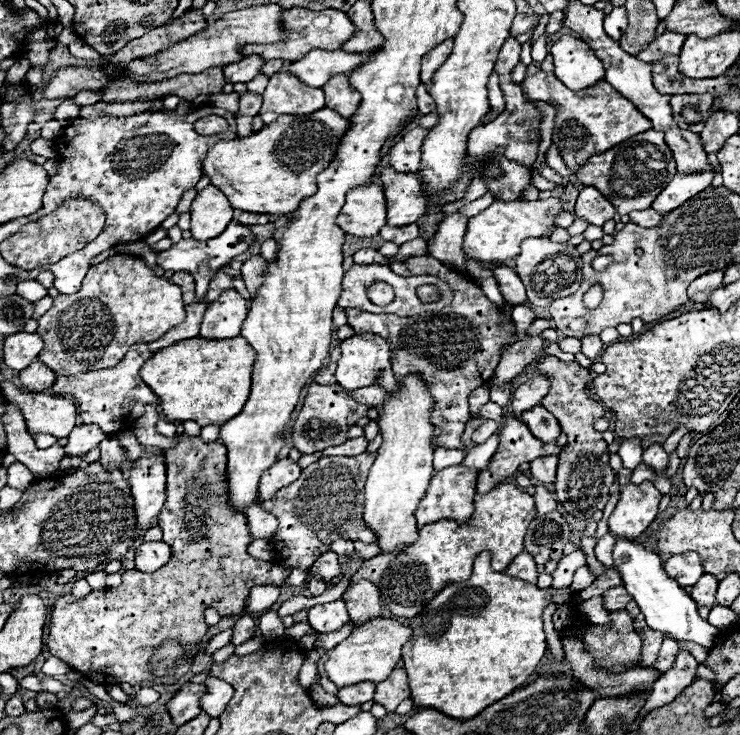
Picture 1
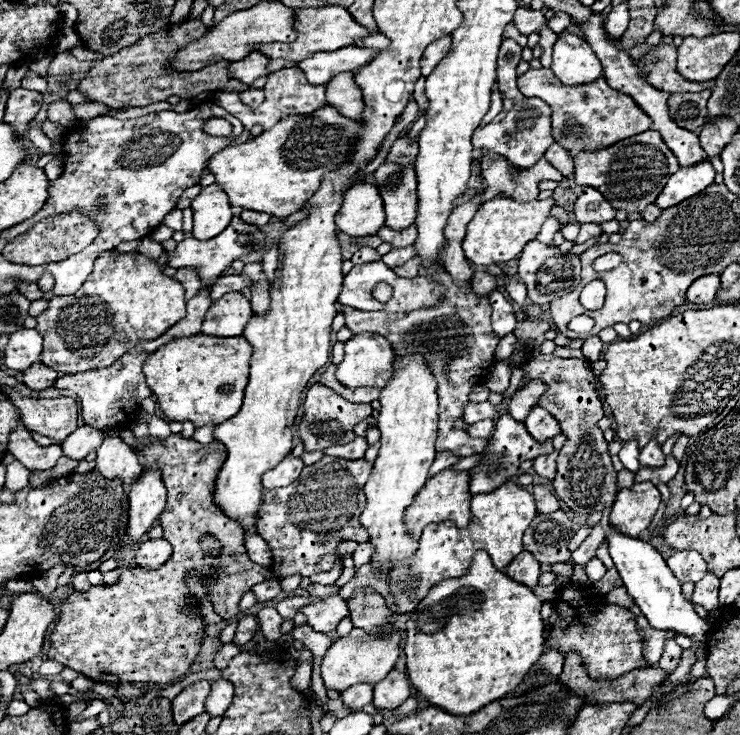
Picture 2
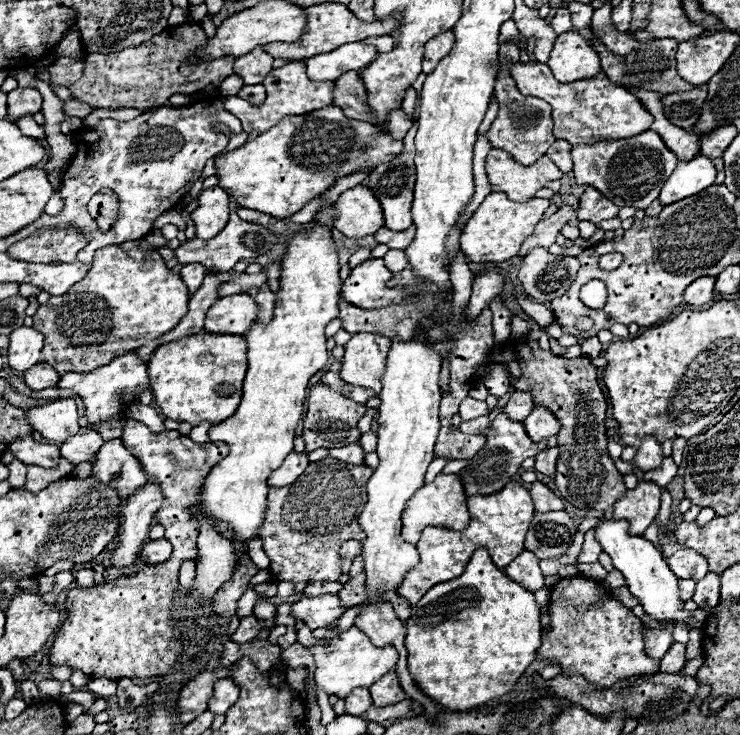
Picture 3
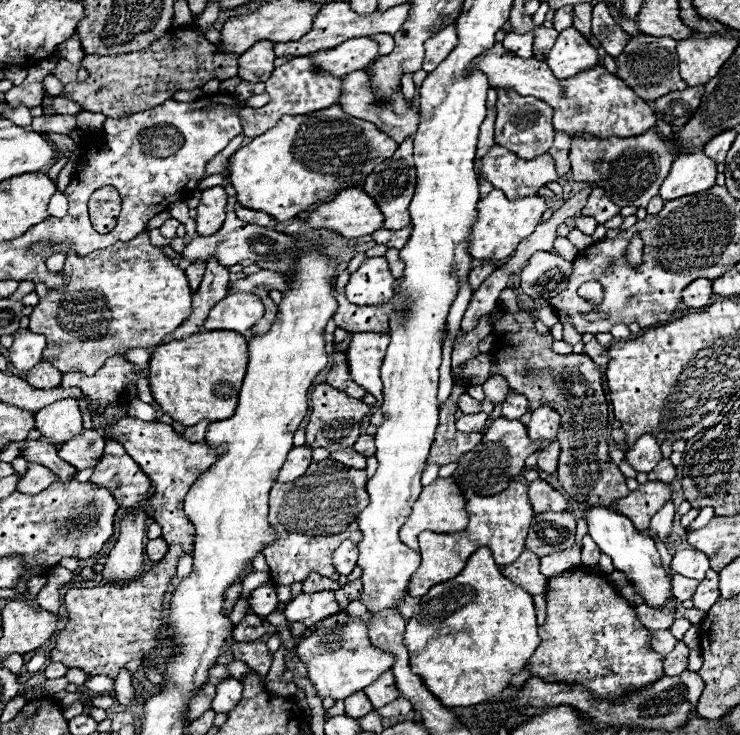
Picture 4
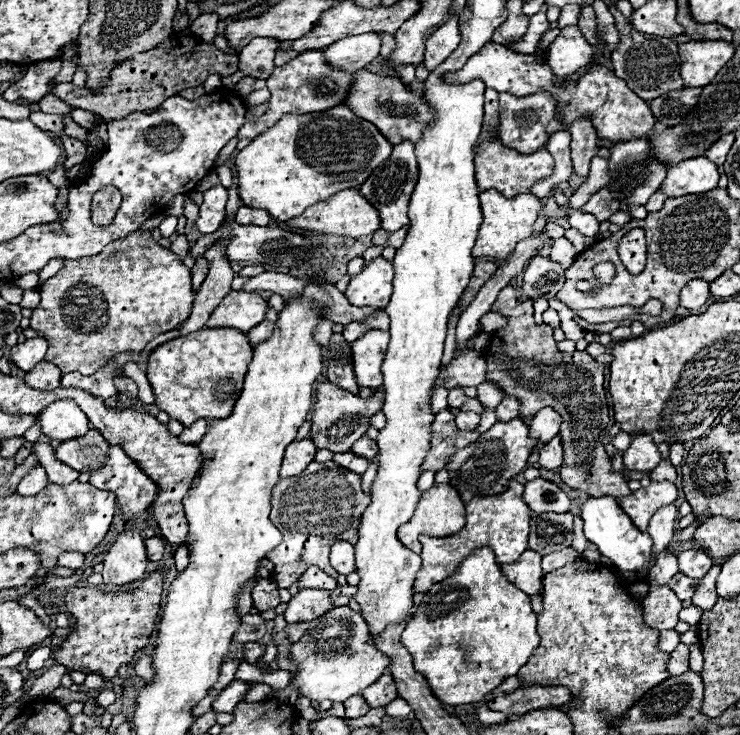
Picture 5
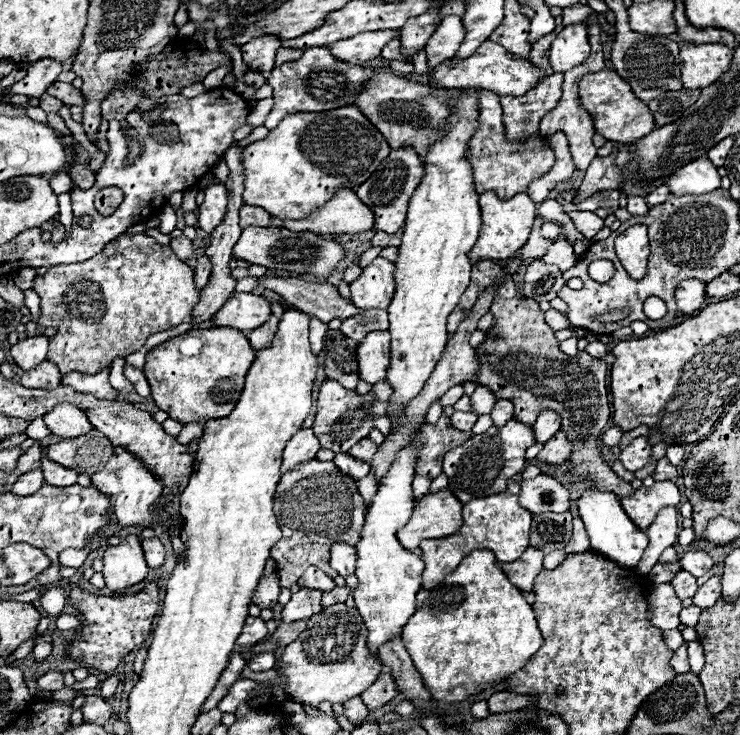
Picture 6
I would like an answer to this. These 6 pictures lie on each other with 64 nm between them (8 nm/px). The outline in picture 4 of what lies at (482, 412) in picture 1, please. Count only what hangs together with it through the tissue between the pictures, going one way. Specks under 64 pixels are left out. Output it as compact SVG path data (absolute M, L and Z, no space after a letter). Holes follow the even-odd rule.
M462 394L458 396L456 400L456 406L464 412L464 414L472 414L472 412L480 412L480 402L476 402L474 398L470 398L468 394Z

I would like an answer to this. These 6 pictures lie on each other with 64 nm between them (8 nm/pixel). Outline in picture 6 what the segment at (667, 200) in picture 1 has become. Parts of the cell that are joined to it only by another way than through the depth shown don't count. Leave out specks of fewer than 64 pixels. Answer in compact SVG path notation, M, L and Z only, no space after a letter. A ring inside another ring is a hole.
M700 158L680 168L680 172L674 172L674 176L668 178L666 184L670 186L670 192L676 196L698 196L720 188L720 174L708 158Z

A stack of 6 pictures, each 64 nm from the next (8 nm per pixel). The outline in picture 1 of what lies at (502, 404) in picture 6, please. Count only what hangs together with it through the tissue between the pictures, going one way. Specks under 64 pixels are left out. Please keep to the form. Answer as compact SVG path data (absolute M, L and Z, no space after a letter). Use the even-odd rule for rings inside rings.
M536 376L536 378L530 378L524 384L520 384L516 388L516 392L512 394L512 402L510 402L514 416L520 418L522 412L540 404L540 400L548 394L548 390L550 390L550 384L548 384L546 376Z

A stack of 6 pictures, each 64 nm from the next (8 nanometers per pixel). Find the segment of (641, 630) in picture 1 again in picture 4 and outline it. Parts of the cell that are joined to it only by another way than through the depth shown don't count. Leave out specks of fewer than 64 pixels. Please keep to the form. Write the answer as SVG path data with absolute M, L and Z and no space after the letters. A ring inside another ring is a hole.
M656 630L652 634L652 648L658 652L658 654L668 654L672 652L672 648L676 646L676 638L672 636L670 630Z

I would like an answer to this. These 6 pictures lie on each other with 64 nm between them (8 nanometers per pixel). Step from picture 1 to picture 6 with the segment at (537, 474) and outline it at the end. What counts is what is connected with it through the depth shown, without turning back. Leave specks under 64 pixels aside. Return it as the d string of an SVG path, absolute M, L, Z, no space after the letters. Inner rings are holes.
M558 432L544 444L544 448L538 454L538 460L546 464L562 464L564 460L570 458L570 452L572 452L572 442L566 438L564 432Z

